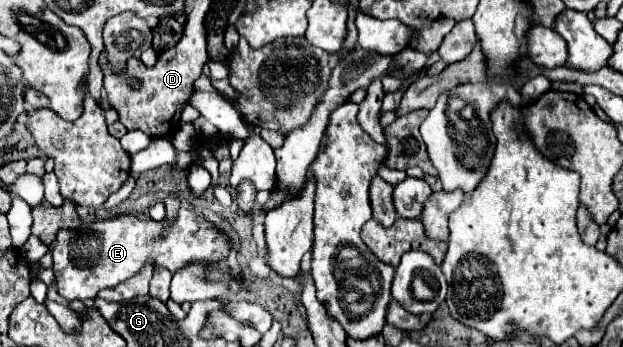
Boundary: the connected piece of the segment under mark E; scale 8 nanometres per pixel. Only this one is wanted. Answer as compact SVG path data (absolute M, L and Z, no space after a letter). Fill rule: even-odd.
M181 207L179 217L175 223L169 221L153 221L145 215L133 217L133 215L121 215L107 221L95 221L95 223L83 223L79 229L73 231L59 231L57 241L53 245L53 273L57 279L57 293L65 299L95 299L97 293L105 287L115 287L135 275L143 265L151 259L155 265L167 267L171 273L181 269L183 265L191 261L207 261L207 263L225 263L227 253L231 249L231 243L221 235L209 221L197 223L197 215L191 207Z

